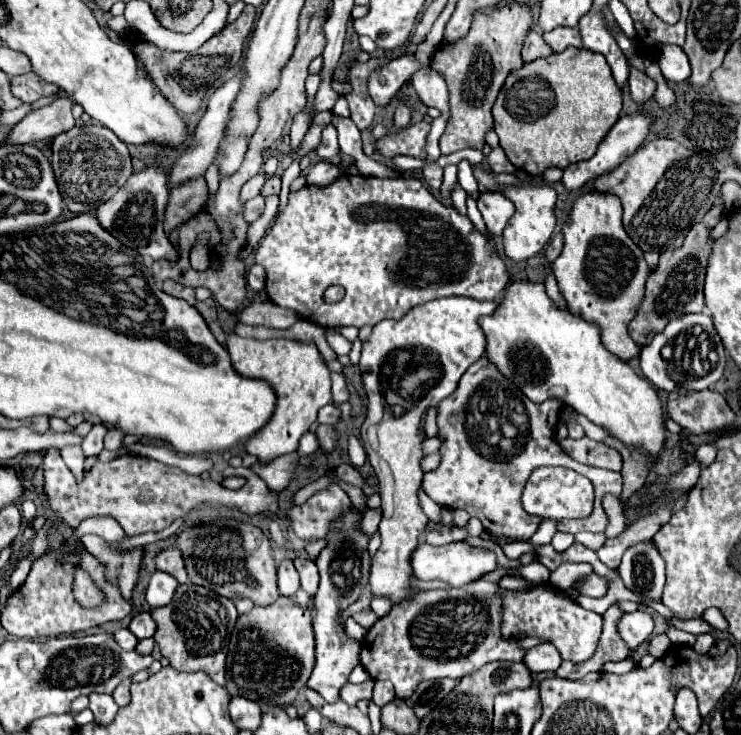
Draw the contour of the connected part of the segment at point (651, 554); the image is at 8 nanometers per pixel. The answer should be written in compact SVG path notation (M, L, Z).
M651 542L627 548L617 570L629 590L637 590L645 598L661 600L665 586L665 562Z

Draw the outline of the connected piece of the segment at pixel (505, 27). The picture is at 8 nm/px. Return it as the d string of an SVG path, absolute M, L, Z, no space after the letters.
M511 2L493 12L475 12L469 32L453 44L443 42L433 58L431 68L439 72L449 88L451 118L439 140L441 154L451 154L463 148L481 150L485 134L493 128L491 108L511 70L523 66L521 46L531 30L533 14L527 2Z

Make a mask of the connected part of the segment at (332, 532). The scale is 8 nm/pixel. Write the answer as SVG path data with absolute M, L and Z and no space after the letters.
M351 504L343 516L335 518L325 536L327 546L315 558L315 564L319 568L319 576L321 576L319 590L315 594L317 616L313 620L315 642L317 642L317 662L315 662L313 674L307 682L307 688L319 692L327 702L339 700L341 686L347 682L347 676L351 674L351 670L359 664L361 646L359 646L359 642L345 636L343 628L337 624L337 616L341 610L345 610L349 604L353 604L367 586L371 556L367 552L369 536L365 536L359 530L361 516L363 516L363 510L359 510Z

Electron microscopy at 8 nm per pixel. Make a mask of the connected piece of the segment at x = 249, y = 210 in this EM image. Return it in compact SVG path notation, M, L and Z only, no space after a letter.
M255 196L253 200L249 200L249 202L245 204L245 210L243 210L243 216L245 216L245 220L247 220L247 222L253 222L253 220L257 220L257 218L263 214L263 206L265 206L265 202L263 202L263 196Z

